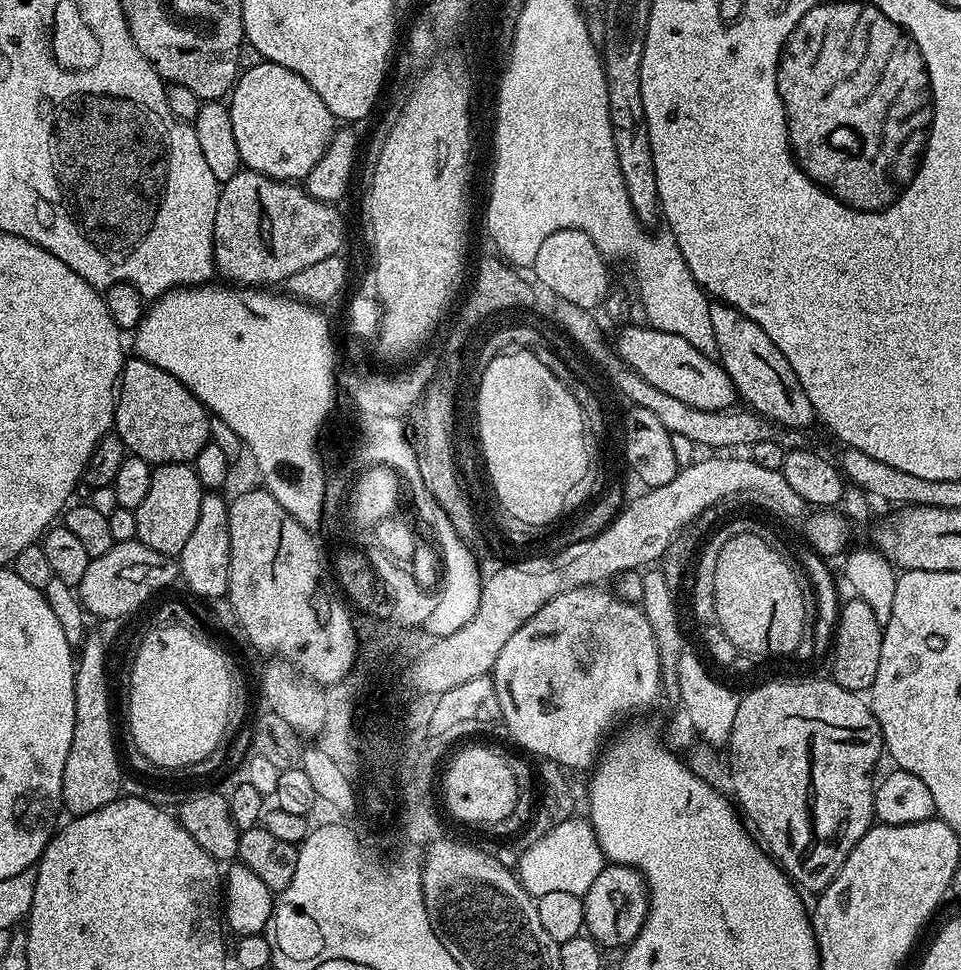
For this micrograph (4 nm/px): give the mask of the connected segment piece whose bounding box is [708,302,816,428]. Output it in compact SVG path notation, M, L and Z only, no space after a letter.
M723 302L711 303L708 313L714 329L718 362L731 378L741 401L744 400L743 403L762 418L781 427L802 428L814 420L816 415L810 398L790 362L770 336L752 319Z

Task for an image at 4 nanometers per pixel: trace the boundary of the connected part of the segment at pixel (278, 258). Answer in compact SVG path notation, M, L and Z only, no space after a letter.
M247 170L236 172L234 178L223 181L218 198L218 214L214 214L214 254L212 255L212 262L219 279L224 282L231 282L236 286L276 286L276 283L285 282L291 275L300 270L305 270L306 266L311 266L314 262L337 255L341 251L339 248L344 244L344 220L340 217L338 209L339 207L336 204L327 204L321 200L315 200L299 183L275 180L269 176Z

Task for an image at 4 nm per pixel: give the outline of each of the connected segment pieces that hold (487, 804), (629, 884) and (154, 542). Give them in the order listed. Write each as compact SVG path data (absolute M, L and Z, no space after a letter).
M464 748L460 753L457 754L456 757L453 758L452 761L448 764L448 769L443 769L442 778L444 774L444 804L448 807L448 812L453 816L456 820L461 820L464 824L484 824L484 826L491 826L494 822L500 821L501 818L506 818L506 814L510 814L510 810L514 810L514 806L518 802L518 798L522 794L518 788L514 784L514 777L510 774L510 769L506 764L506 755L501 753L496 753L492 748Z
M605 863L604 868L594 878L590 890L582 897L584 901L584 932L591 936L601 949L623 949L632 943L648 917L648 885L643 876L634 868L624 864Z
M158 464L153 467L150 491L142 498L142 506L135 508L136 539L158 554L179 557L182 546L190 539L194 526L198 526L198 510L202 507L205 489L195 467L187 464Z

